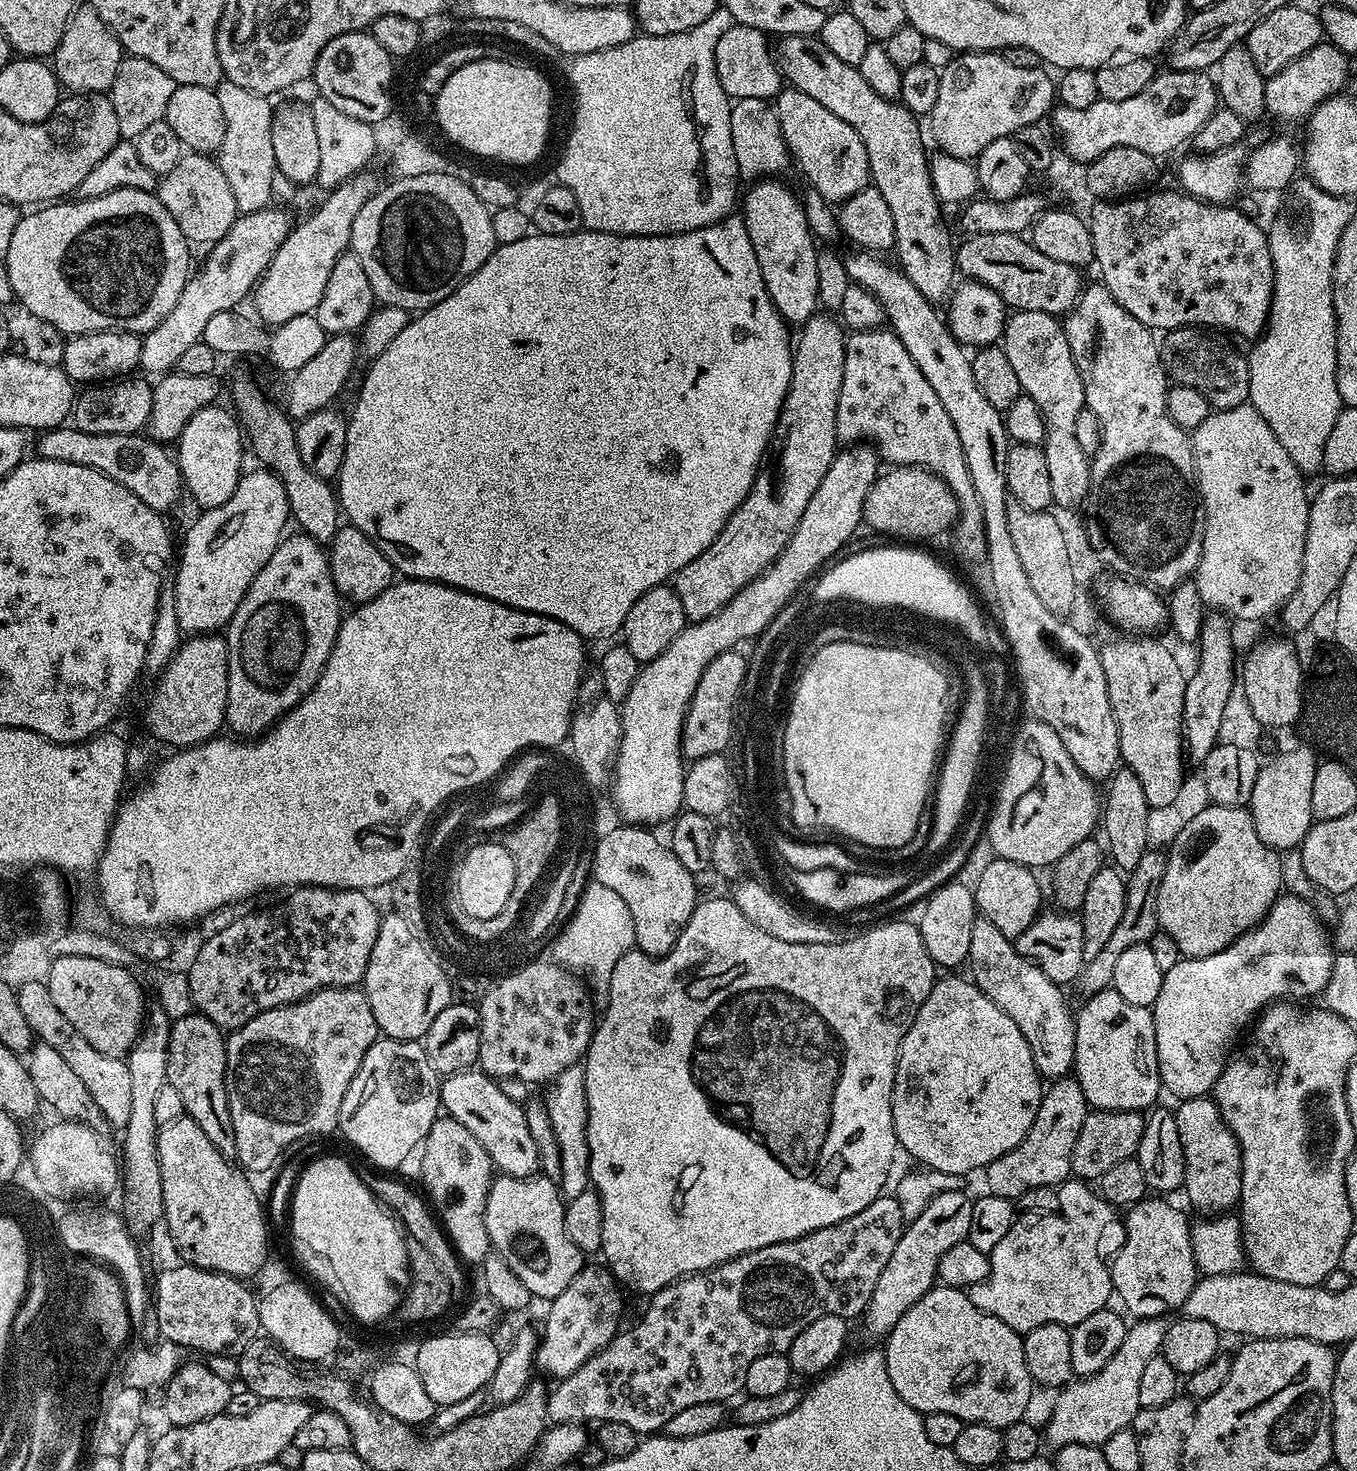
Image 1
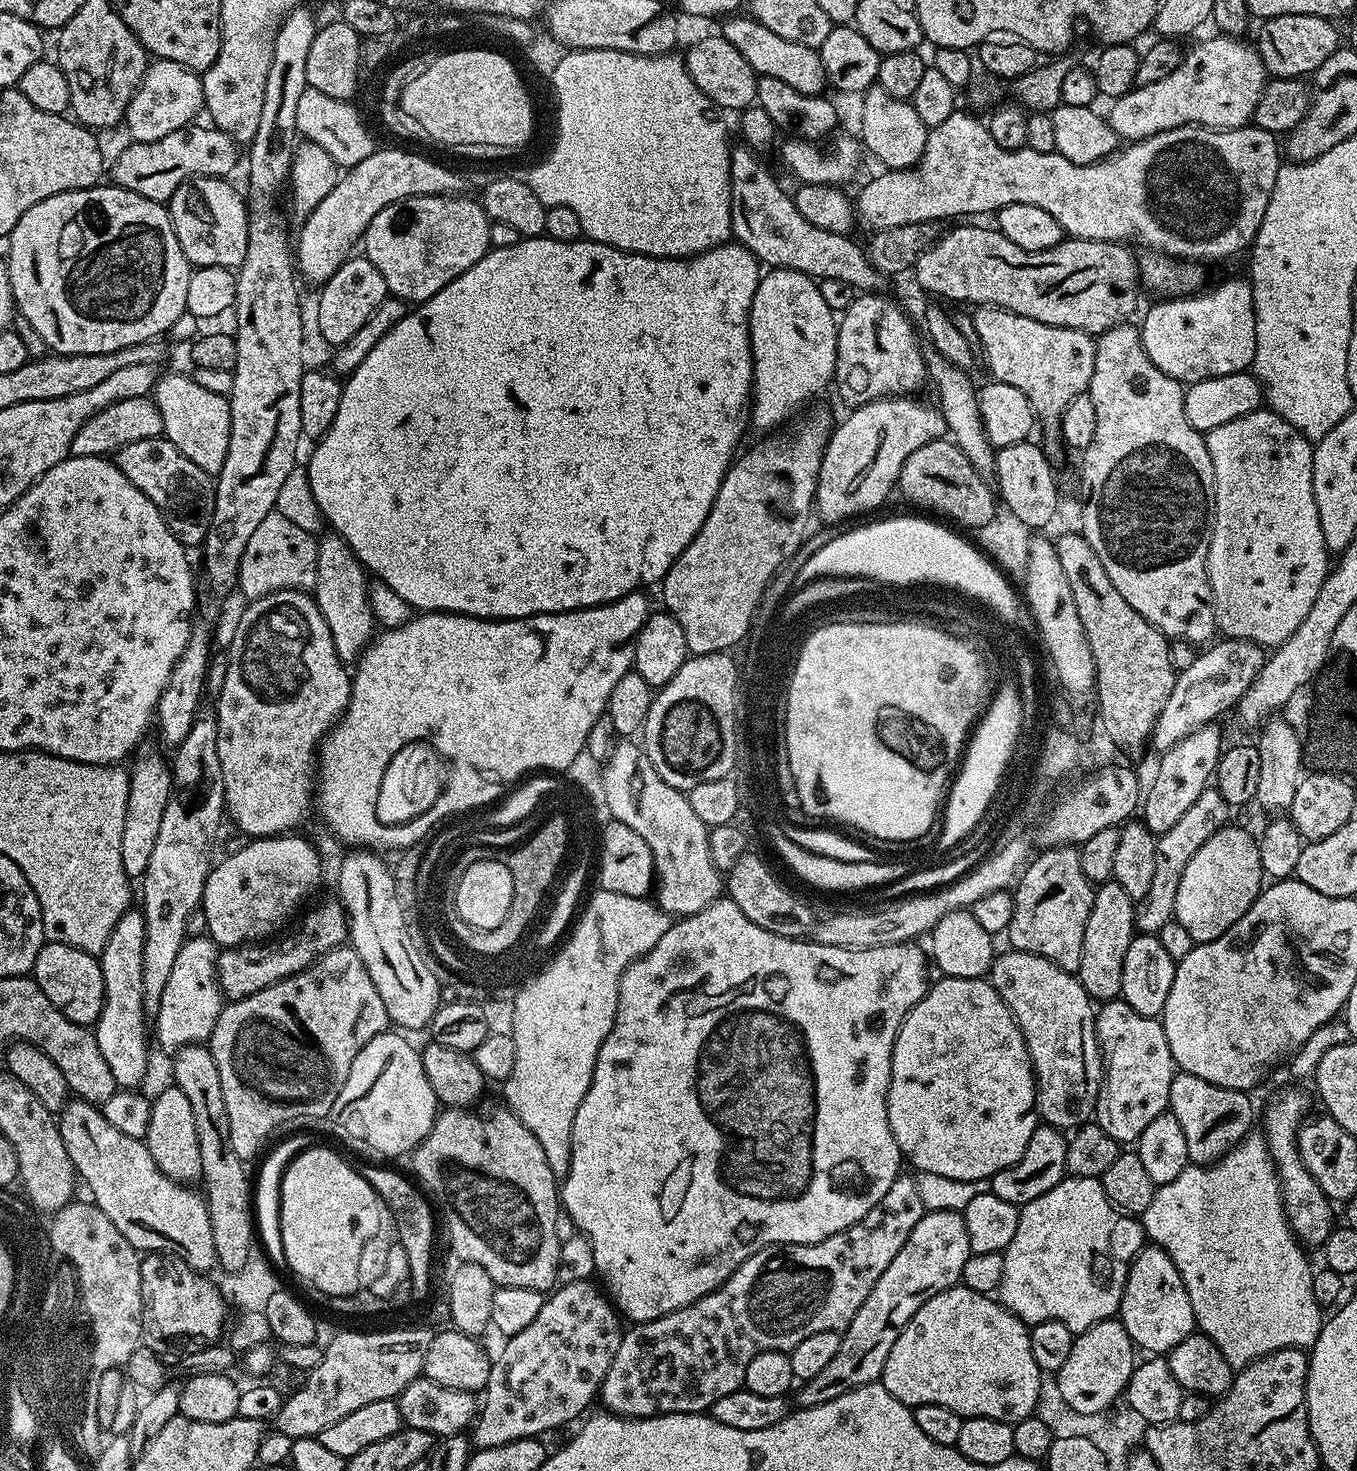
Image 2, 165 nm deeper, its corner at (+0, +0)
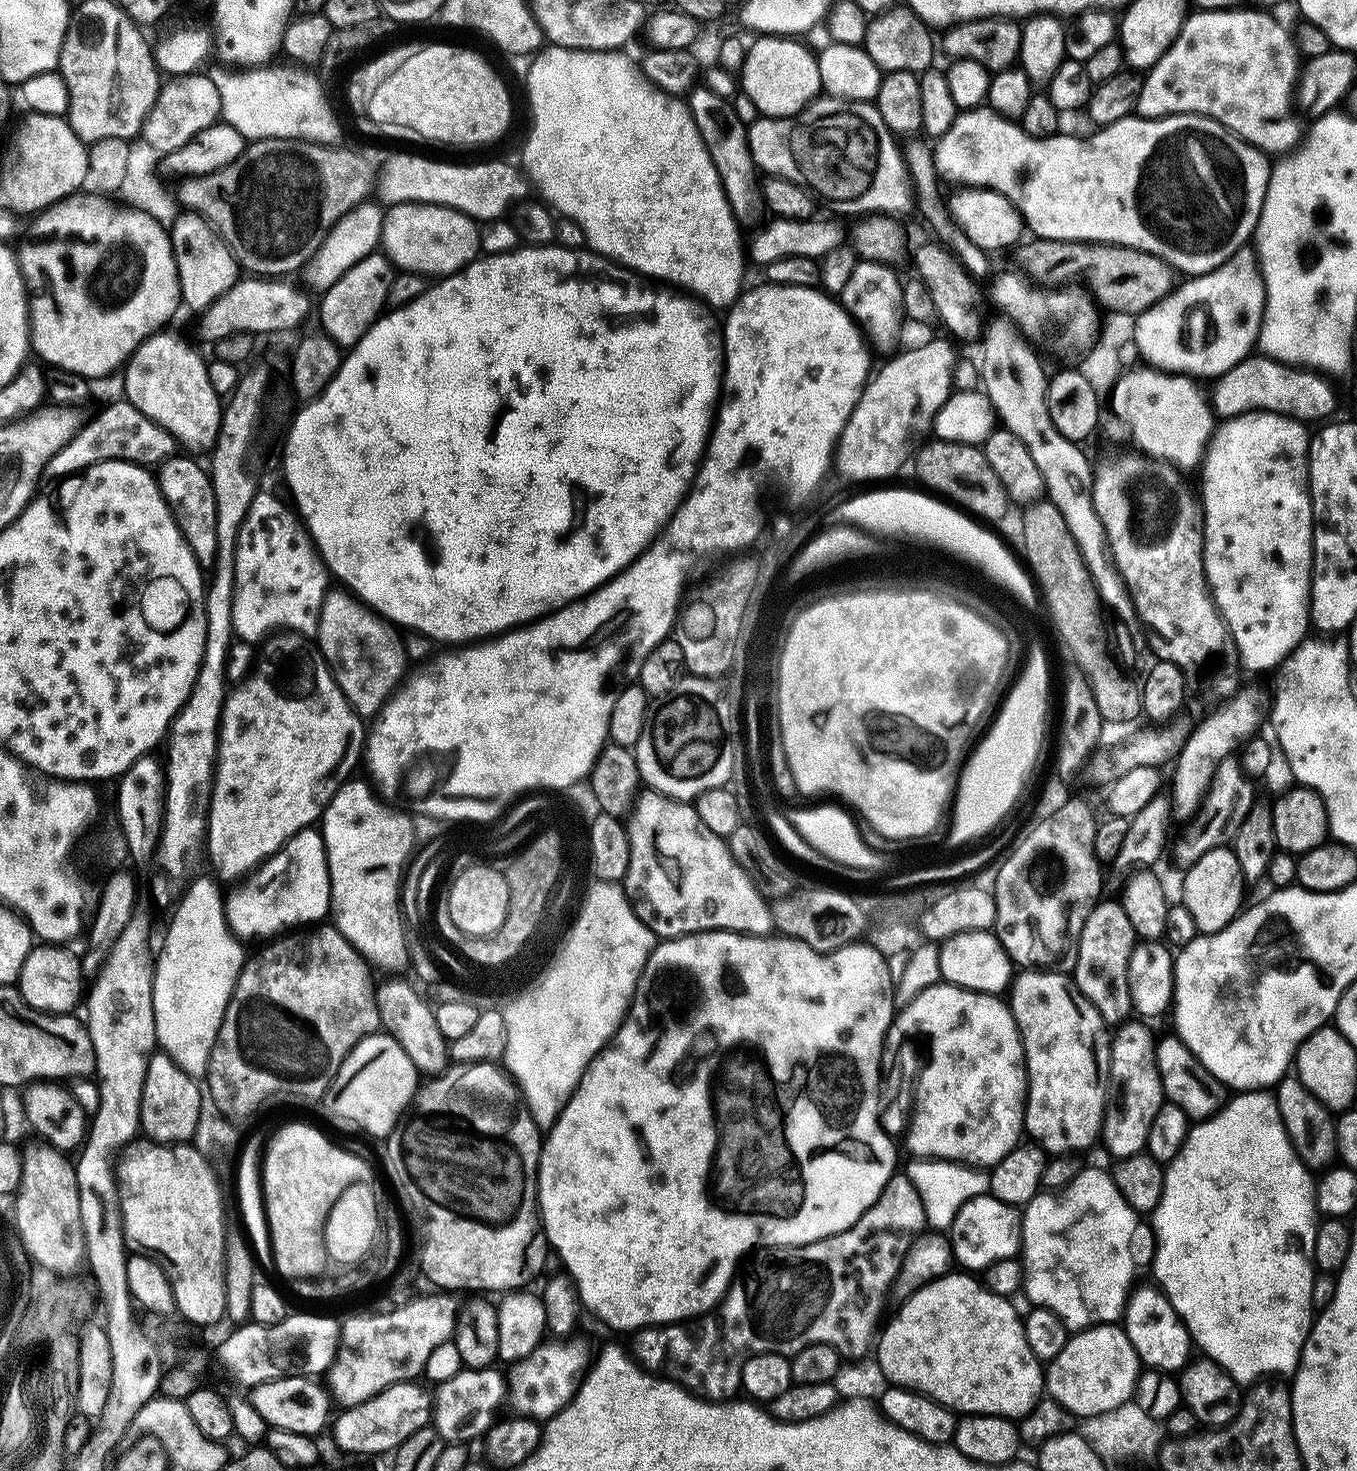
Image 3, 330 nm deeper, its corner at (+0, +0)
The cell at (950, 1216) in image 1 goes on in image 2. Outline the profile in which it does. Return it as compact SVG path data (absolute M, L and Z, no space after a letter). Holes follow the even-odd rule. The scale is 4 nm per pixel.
M950 1208L925 1211L918 1226L910 1230L906 1246L898 1250L882 1278L874 1282L874 1290L866 1294L866 1302L858 1306L858 1314L854 1314L850 1326L844 1329L838 1354L834 1354L834 1359L815 1378L799 1385L800 1393L799 1388L795 1393L797 1405L800 1408L822 1406L822 1402L830 1402L830 1398L838 1398L838 1394L877 1383L883 1377L890 1349L894 1342L898 1342L898 1334L902 1334L906 1322L910 1322L910 1318L914 1318L917 1310L934 1298L934 1294L961 1283L962 1266L966 1266L972 1254L963 1211Z

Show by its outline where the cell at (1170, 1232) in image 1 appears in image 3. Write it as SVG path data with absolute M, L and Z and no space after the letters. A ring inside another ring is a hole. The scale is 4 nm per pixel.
M1137 1287L1129 1295L1128 1302L1124 1306L1122 1327L1145 1369L1176 1374L1189 1363L1188 1351L1193 1351L1194 1345L1188 1336L1186 1326L1178 1318L1174 1306L1170 1306L1170 1302L1159 1287L1151 1287L1140 1289Z

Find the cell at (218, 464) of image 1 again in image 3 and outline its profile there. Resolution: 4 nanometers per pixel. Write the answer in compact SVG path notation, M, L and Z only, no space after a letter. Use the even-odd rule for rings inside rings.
M161 330L148 337L136 347L136 351L128 358L122 369L124 375L124 392L128 403L133 404L146 418L150 418L164 432L176 439L177 445L193 448L196 452L207 453L215 448L220 433L220 417L222 415L222 397L210 386L210 374L205 357L200 357L194 349L188 348L186 341L175 336L169 330Z

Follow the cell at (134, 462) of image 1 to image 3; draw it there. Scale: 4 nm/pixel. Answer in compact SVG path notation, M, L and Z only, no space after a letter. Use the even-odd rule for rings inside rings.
M183 454L169 456L158 468L158 483L168 509L176 520L184 541L190 546L194 558L201 566L208 566L216 559L218 534L216 533L216 499L212 489L212 478Z

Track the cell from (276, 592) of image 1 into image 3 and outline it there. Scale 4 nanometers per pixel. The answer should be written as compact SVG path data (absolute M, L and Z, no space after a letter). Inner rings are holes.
M280 630L269 635L259 645L259 648L260 653L256 656L256 665L253 666L252 673L233 692L231 689L225 695L224 709L220 712L214 779L210 785L210 799L206 813L206 844L208 840L208 856L212 859L212 868L217 873L212 872L221 881L232 879L235 881L237 878L247 876L253 868L263 864L269 856L274 855L287 840L294 838L303 828L313 827L323 817L330 798L334 798L340 785L347 784L355 773L352 771L355 770L356 763L361 763L366 743L365 721L356 713L352 703L342 694L342 690L328 669L328 664L324 661L319 647L307 635L301 635L298 631Z

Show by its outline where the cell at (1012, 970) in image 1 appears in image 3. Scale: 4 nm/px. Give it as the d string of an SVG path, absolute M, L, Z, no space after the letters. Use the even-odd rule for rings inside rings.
M1020 970L1015 973L1010 985L1010 1007L1012 1017L1020 1031L1020 1041L1024 1047L1024 1067L1028 1069L1028 1103L1024 1106L1024 1130L1035 1143L1039 1144L1048 1154L1080 1154L1083 1148L1088 1148L1092 1143L1099 1141L1104 1126L1106 1105L1110 1100L1110 1073L1112 1071L1112 1036L1109 1025L1094 1010L1094 1006L1078 990L1075 979L1071 975L1055 970Z

